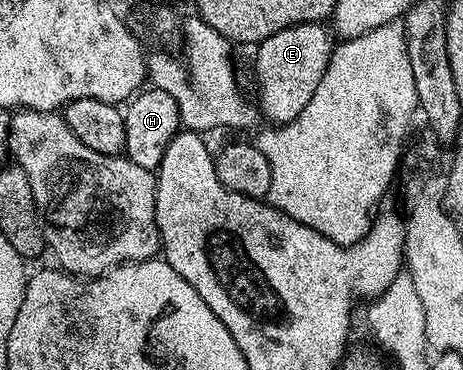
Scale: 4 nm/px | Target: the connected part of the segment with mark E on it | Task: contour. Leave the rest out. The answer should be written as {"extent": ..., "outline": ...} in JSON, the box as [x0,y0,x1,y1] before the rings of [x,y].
{"extent":[254,22,336,124],"outline":[[[305,22],[284,28],[257,43],[254,54],[254,78],[258,81],[256,106],[270,124],[296,120],[312,100],[312,92],[324,80],[330,54],[336,45],[331,31],[321,22]]]}

